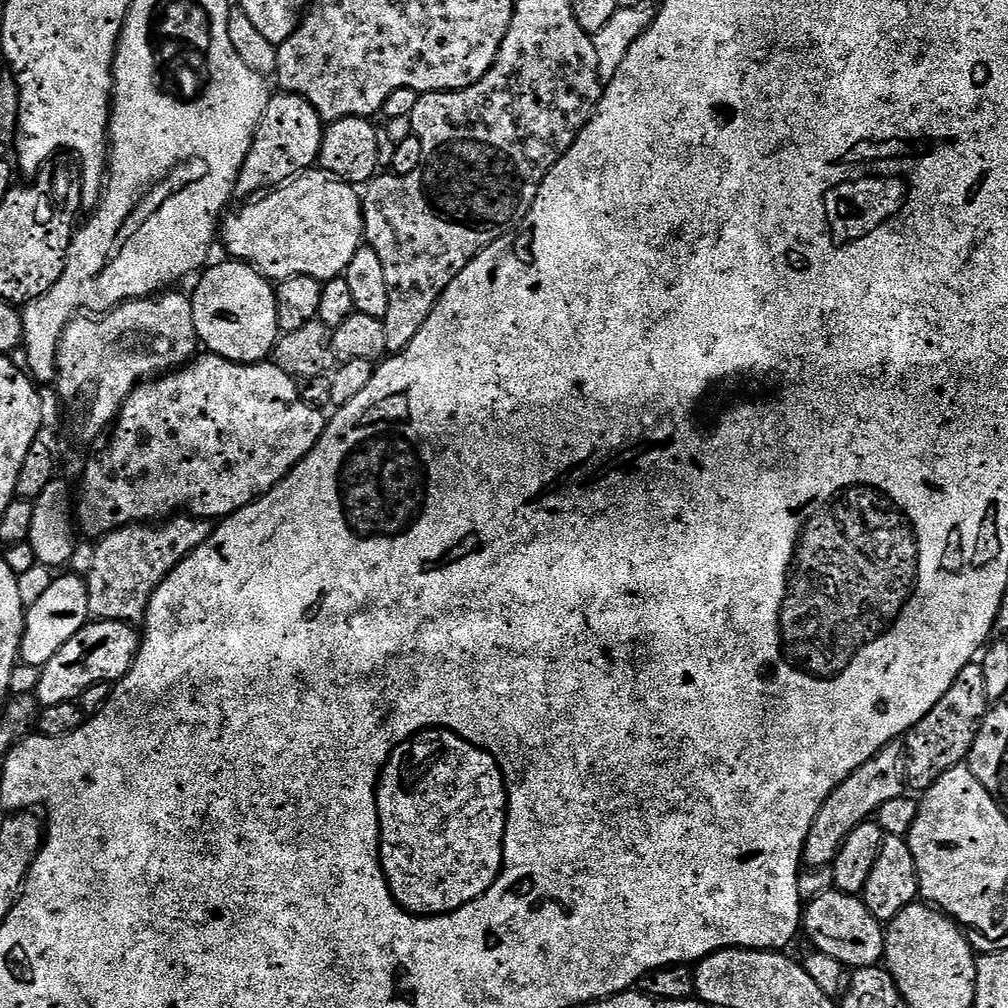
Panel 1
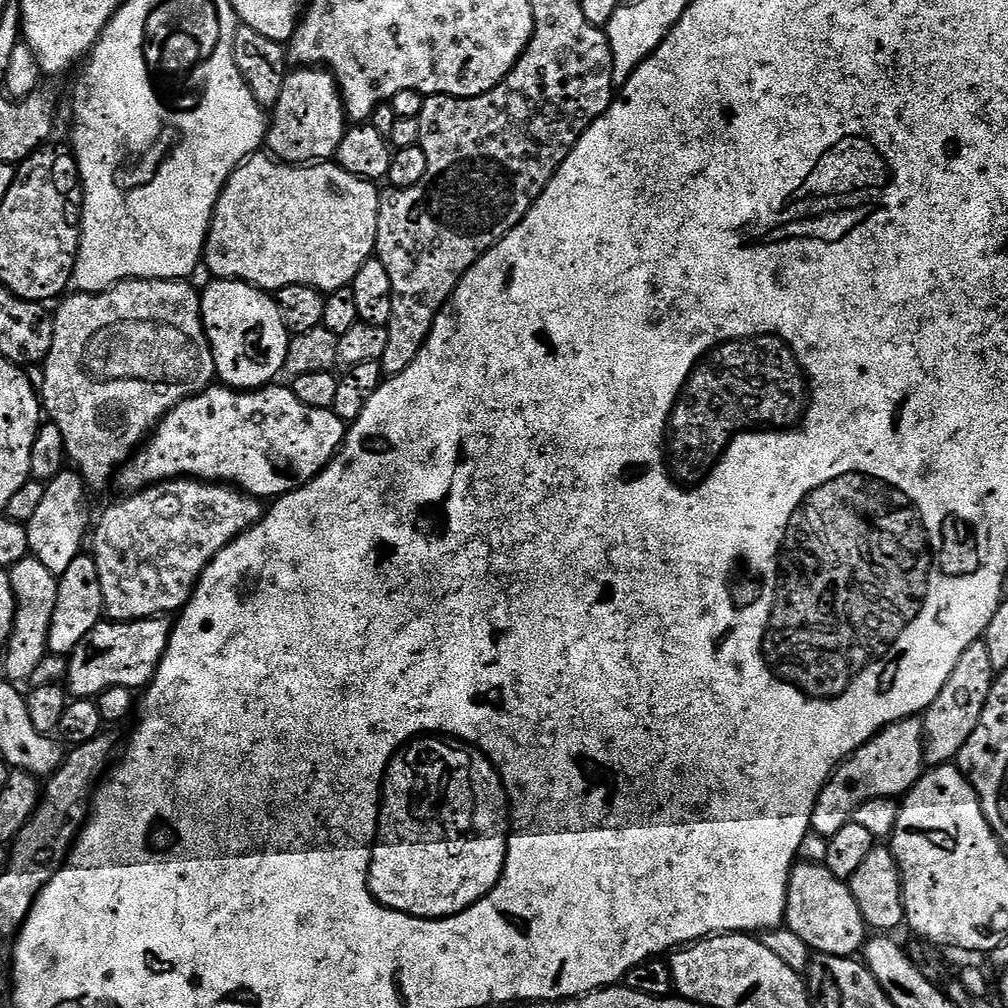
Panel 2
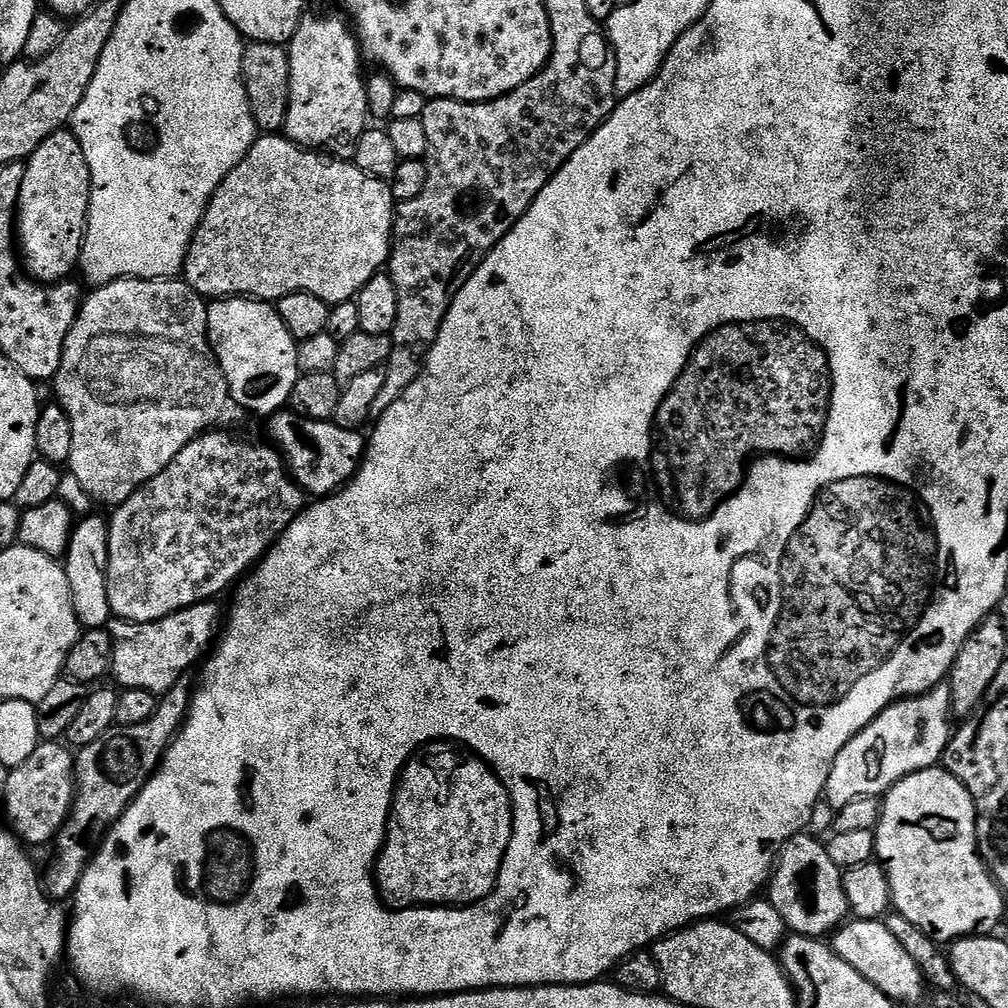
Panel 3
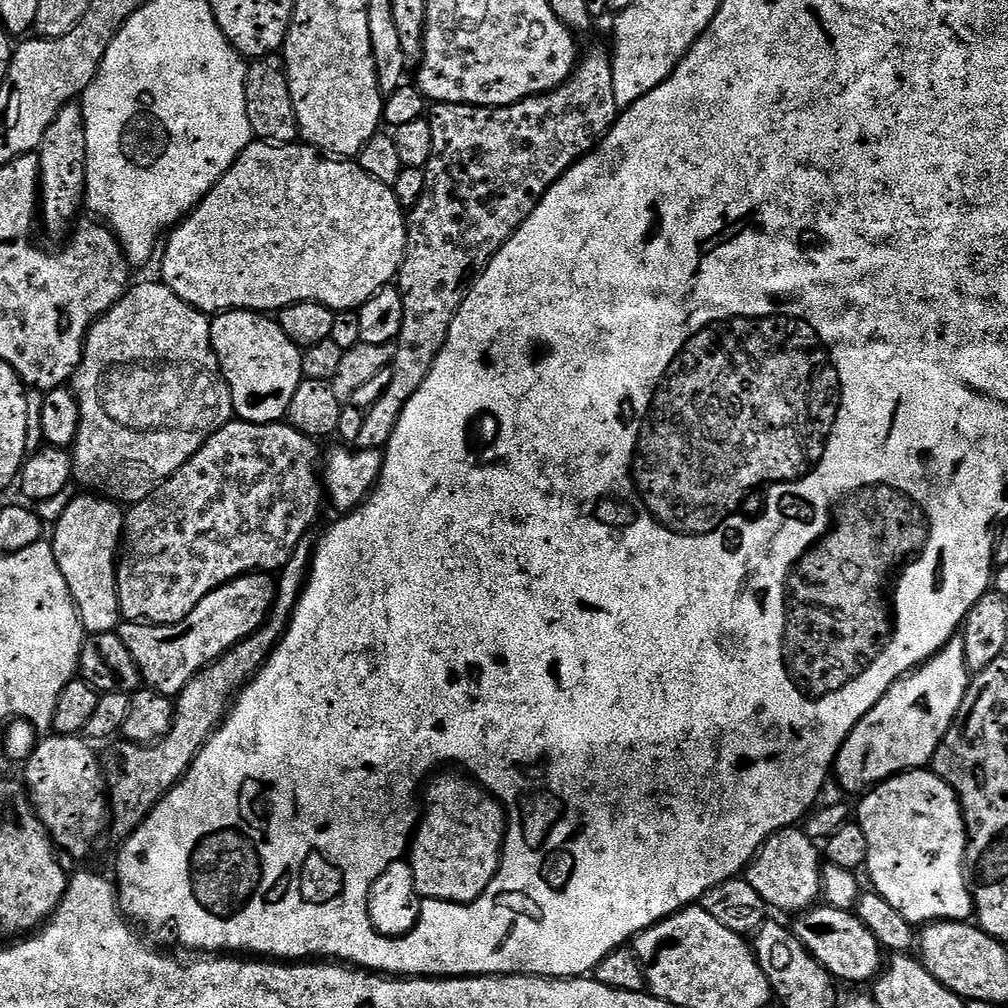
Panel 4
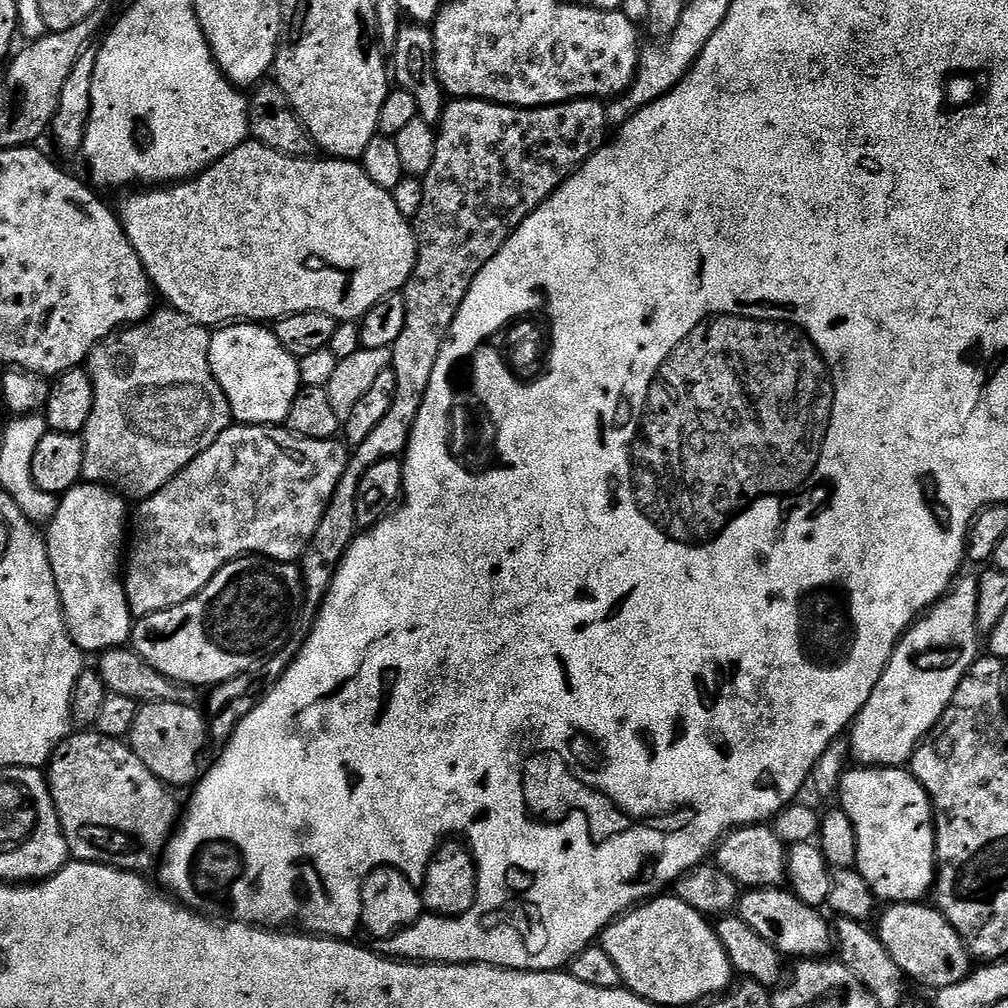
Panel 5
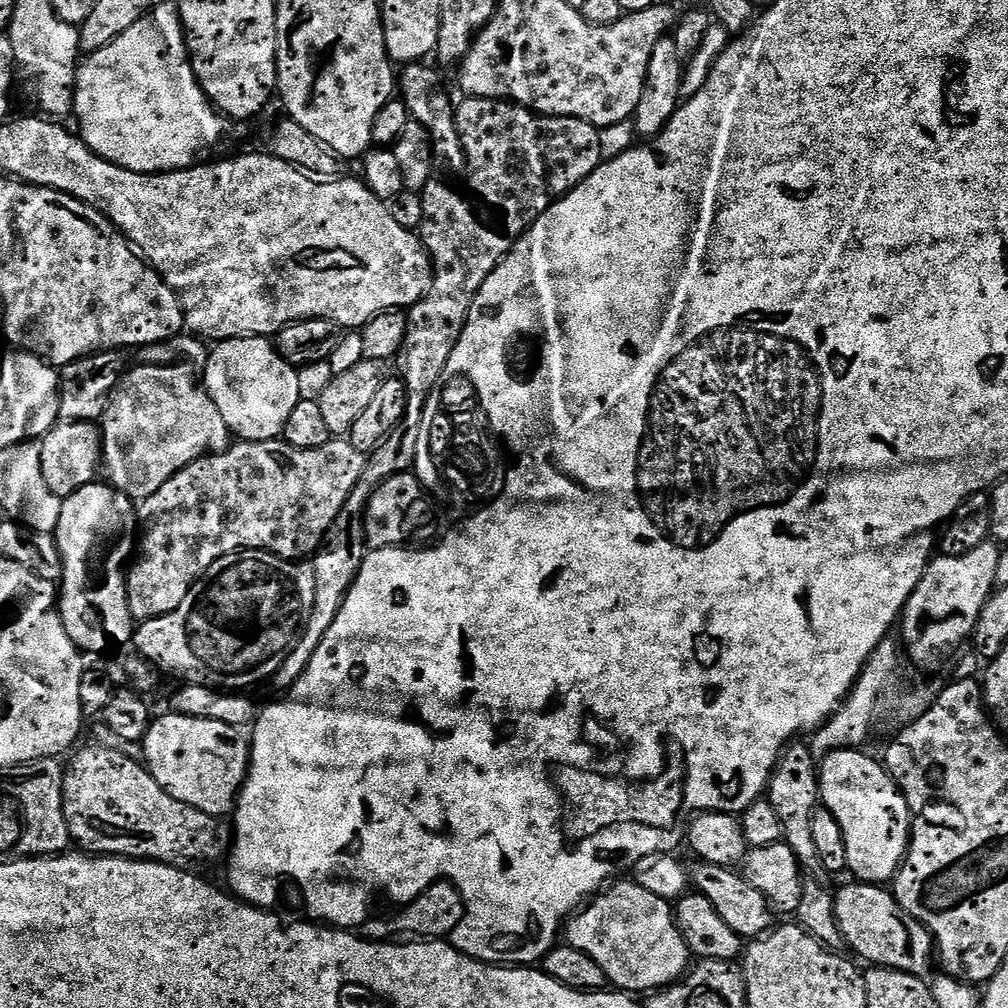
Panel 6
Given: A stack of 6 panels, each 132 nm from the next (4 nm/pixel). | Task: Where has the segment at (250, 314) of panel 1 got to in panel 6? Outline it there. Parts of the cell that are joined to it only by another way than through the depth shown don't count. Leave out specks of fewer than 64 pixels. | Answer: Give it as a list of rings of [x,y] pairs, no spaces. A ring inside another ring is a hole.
[[[239,336],[238,338],[234,338],[233,340],[222,340],[219,341],[211,349],[209,358],[208,358],[208,369],[204,371],[204,384],[208,387],[208,393],[212,398],[214,398],[214,402],[218,406],[220,413],[222,414],[222,418],[226,422],[226,426],[228,427],[229,433],[233,437],[239,438],[241,441],[245,440],[274,440],[284,435],[284,427],[286,426],[286,422],[290,418],[290,414],[294,414],[294,406],[298,406],[298,402],[300,401],[300,373],[297,371],[293,365],[287,364],[283,358],[281,358],[280,353],[277,352],[275,343],[271,339],[262,337],[262,336]]]

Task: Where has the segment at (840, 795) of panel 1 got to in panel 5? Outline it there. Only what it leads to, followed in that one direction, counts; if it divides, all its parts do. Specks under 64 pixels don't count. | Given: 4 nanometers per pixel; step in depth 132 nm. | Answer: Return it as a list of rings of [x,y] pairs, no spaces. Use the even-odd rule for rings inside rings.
[[[960,578],[953,583],[942,599],[937,600],[896,643],[894,654],[878,682],[870,702],[856,715],[850,729],[850,752],[864,766],[894,768],[911,761],[924,737],[936,727],[942,714],[950,706],[962,678],[982,652],[982,634],[976,628],[978,614],[978,583],[975,579]]]

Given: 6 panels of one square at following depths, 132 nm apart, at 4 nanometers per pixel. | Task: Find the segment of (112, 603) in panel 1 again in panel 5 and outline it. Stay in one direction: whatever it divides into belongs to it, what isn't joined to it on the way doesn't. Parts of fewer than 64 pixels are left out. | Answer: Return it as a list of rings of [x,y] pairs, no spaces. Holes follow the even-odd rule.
[[[233,423],[214,446],[202,450],[162,490],[139,501],[140,509],[135,509],[130,520],[130,543],[122,572],[133,617],[158,614],[186,603],[215,578],[222,566],[235,560],[299,561],[322,522],[322,514],[326,514],[326,506],[330,506],[338,482],[342,482],[349,455],[339,439],[303,440],[284,426]]]

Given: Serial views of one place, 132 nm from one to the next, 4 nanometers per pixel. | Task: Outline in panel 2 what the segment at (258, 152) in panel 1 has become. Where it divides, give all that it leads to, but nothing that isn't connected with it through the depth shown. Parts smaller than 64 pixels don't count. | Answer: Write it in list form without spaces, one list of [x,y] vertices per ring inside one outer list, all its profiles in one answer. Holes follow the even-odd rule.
[[[327,70],[289,71],[281,96],[270,112],[267,151],[285,164],[303,166],[313,162],[328,162],[335,157],[345,131],[344,102],[332,73]]]

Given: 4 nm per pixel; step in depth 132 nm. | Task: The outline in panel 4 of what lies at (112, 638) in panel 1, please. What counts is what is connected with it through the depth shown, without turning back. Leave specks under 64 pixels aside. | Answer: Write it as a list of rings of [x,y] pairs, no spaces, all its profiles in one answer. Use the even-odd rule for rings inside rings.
[[[249,574],[240,576],[236,580],[230,581],[229,584],[222,585],[218,590],[206,594],[194,610],[182,622],[173,624],[146,624],[143,622],[124,622],[121,623],[118,634],[130,650],[130,658],[140,671],[141,681],[147,687],[152,688],[155,692],[160,692],[163,696],[175,698],[180,695],[180,691],[191,682],[196,675],[213,664],[222,654],[226,654],[235,644],[246,639],[250,634],[254,634],[267,621],[272,611],[272,601],[276,599],[276,580],[268,574]]]

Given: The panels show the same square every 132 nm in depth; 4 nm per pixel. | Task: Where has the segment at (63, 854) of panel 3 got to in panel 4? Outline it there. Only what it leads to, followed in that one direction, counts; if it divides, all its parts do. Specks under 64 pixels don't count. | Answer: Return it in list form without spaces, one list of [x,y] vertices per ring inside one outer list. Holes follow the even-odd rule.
[[[309,534],[303,536],[283,568],[279,569],[276,580],[276,599],[272,601],[272,611],[254,634],[235,644],[226,654],[222,654],[213,664],[203,668],[186,687],[175,697],[172,709],[172,725],[164,736],[154,744],[133,744],[131,742],[112,742],[102,752],[102,771],[106,785],[106,799],[110,809],[110,828],[123,834],[131,834],[148,817],[148,813],[165,792],[188,772],[196,760],[196,755],[204,748],[212,733],[220,727],[230,711],[239,691],[256,676],[260,667],[288,629],[292,611],[300,601],[300,593],[308,582],[312,562],[312,553],[316,550],[317,537]]]

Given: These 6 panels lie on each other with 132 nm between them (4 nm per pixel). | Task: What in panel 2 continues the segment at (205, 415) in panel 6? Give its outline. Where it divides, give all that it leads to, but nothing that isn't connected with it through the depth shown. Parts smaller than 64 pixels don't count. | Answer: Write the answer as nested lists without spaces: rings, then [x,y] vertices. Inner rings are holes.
[[[121,280],[119,284],[108,288],[105,292],[73,291],[55,305],[57,308],[52,316],[52,341],[48,356],[42,361],[44,381],[39,381],[38,395],[47,419],[56,424],[58,430],[62,430],[62,438],[66,442],[68,451],[68,460],[80,473],[89,489],[104,488],[110,484],[118,469],[127,460],[132,459],[136,449],[148,440],[150,433],[171,408],[178,406],[183,400],[189,400],[191,396],[196,396],[199,392],[205,392],[208,388],[213,387],[214,381],[217,379],[214,354],[208,341],[208,335],[204,333],[204,319],[200,317],[200,292],[192,289],[190,285],[188,280]]]

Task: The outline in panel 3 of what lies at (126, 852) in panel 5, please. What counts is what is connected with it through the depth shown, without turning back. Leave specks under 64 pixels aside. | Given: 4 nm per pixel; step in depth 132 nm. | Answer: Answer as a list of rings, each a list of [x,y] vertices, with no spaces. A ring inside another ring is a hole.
[[[41,742],[36,745],[34,754],[30,754],[30,758],[21,760],[18,767],[11,769],[7,773],[8,777],[4,780],[4,812],[8,815],[8,820],[10,823],[11,831],[15,832],[17,836],[20,837],[21,841],[25,845],[33,846],[32,844],[48,844],[51,845],[56,839],[56,835],[60,833],[60,827],[66,823],[68,817],[72,811],[72,806],[74,803],[74,756],[71,751],[63,743],[60,742]]]

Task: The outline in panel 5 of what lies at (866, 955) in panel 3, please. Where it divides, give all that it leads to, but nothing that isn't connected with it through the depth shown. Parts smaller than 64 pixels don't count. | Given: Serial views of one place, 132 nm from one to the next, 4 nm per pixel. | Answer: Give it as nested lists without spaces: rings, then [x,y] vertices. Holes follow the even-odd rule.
[[[754,888],[741,895],[738,905],[740,921],[758,938],[774,946],[781,957],[824,958],[833,951],[834,940],[830,935],[830,924],[820,917],[817,909],[806,906],[791,890],[779,888]]]

